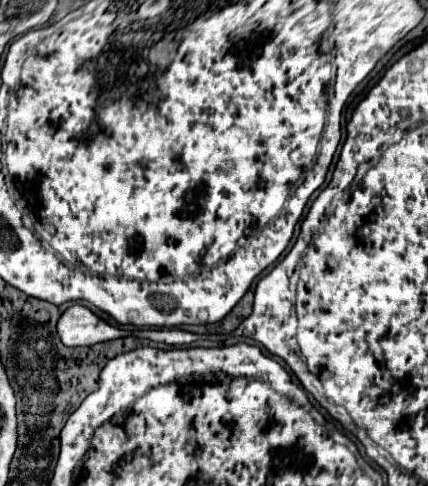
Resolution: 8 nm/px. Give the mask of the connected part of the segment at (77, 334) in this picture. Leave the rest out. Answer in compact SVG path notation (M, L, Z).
M71 305L57 323L57 333L63 345L79 347L79 345L95 345L105 343L111 339L127 337L127 330L120 327L111 327L107 321L97 317L85 305Z

